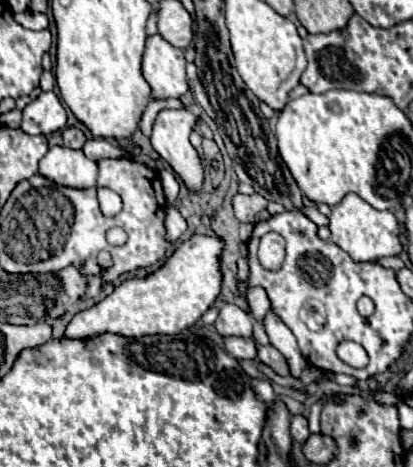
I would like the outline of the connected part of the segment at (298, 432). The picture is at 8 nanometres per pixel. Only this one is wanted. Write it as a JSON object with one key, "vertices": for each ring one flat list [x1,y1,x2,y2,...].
{"vertices":[[302,414,298,416,292,416,292,426,290,426,290,432,292,432,292,438,302,444,302,440,306,440,310,436,310,430,308,430,308,422]]}

